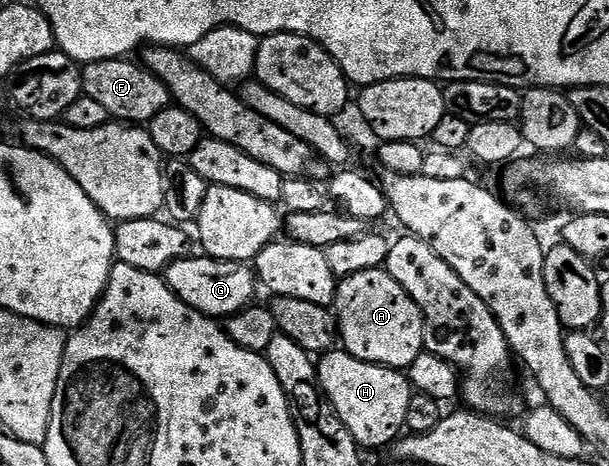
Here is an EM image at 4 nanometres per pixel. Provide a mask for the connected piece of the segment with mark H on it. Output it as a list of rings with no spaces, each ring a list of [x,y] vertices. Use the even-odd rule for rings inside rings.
[[[345,349],[325,352],[317,364],[322,391],[330,398],[340,421],[344,421],[359,448],[389,448],[406,431],[412,388],[409,378],[401,370],[360,361]]]

